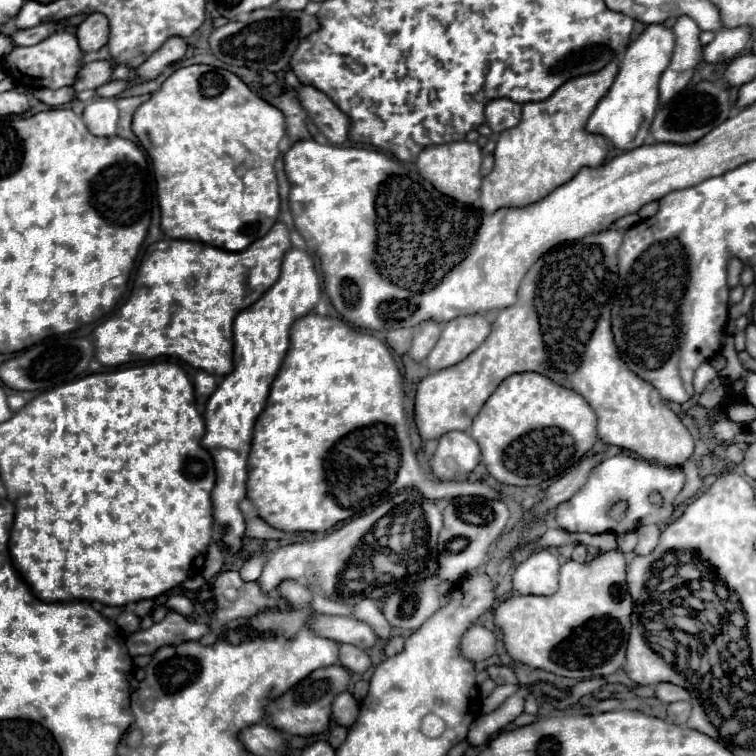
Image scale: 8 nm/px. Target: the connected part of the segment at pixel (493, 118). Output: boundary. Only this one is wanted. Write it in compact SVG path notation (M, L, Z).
M510 98L490 100L486 104L486 110L484 110L486 122L492 128L492 132L496 132L496 134L500 134L502 130L512 128L514 124L518 124L520 114L522 114L522 106L512 102Z

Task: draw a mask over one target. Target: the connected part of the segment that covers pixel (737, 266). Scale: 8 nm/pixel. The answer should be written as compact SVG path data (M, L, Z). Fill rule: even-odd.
M732 258L730 264L728 264L728 286L730 286L730 288L738 286L738 282L740 282L740 272L742 272L742 262L736 260L736 258Z

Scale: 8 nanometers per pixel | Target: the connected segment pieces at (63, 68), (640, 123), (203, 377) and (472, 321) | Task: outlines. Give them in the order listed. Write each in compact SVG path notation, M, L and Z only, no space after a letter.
M60 30L54 32L52 36L48 36L46 40L42 40L36 46L16 46L4 60L4 72L16 82L16 86L24 86L24 88L50 88L50 90L58 90L64 86L72 86L76 82L76 76L80 72L80 68L86 64L84 60L84 52L78 46L78 40L74 34Z
M646 24L644 30L626 46L614 84L610 86L606 96L602 96L602 100L598 102L596 110L588 120L588 132L598 132L606 136L620 150L640 146L636 138L644 138L648 134L650 122L658 108L658 80L666 66L670 64L672 50L674 50L672 28L664 24Z
M198 372L194 378L194 392L196 392L196 404L200 412L206 406L208 398L214 394L214 390L216 390L216 378L208 372Z
M482 314L458 316L450 320L426 358L430 372L458 364L458 360L464 360L470 352L474 352L474 348L478 348L488 334L490 322Z

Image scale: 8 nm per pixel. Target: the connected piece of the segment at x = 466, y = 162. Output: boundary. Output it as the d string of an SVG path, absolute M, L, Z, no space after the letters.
M448 142L448 144L436 144L436 146L426 146L416 160L416 168L424 180L430 180L438 192L464 202L464 204L474 204L480 198L480 164L482 164L482 150L476 142Z

